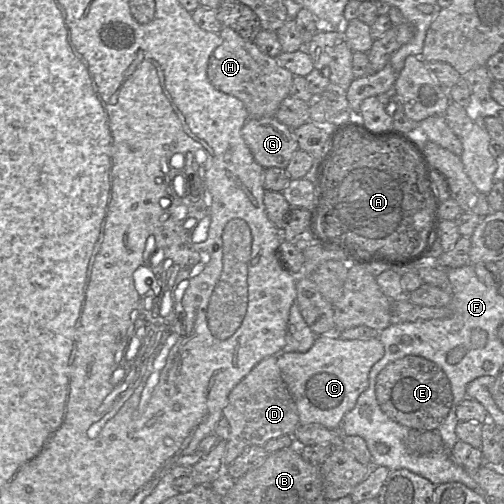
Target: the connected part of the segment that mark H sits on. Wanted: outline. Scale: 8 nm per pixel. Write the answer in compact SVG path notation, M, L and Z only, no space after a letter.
M222 27L219 34L222 43L213 51L208 62L209 82L217 90L238 98L248 111L249 118L274 117L281 102L290 94L294 75L233 29Z

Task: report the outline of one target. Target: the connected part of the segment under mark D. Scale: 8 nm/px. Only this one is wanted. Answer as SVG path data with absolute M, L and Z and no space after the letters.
M277 356L260 361L230 392L223 409L229 423L229 437L224 455L224 470L242 451L250 446L263 446L271 439L293 435L299 425L296 405L288 391L279 367Z

